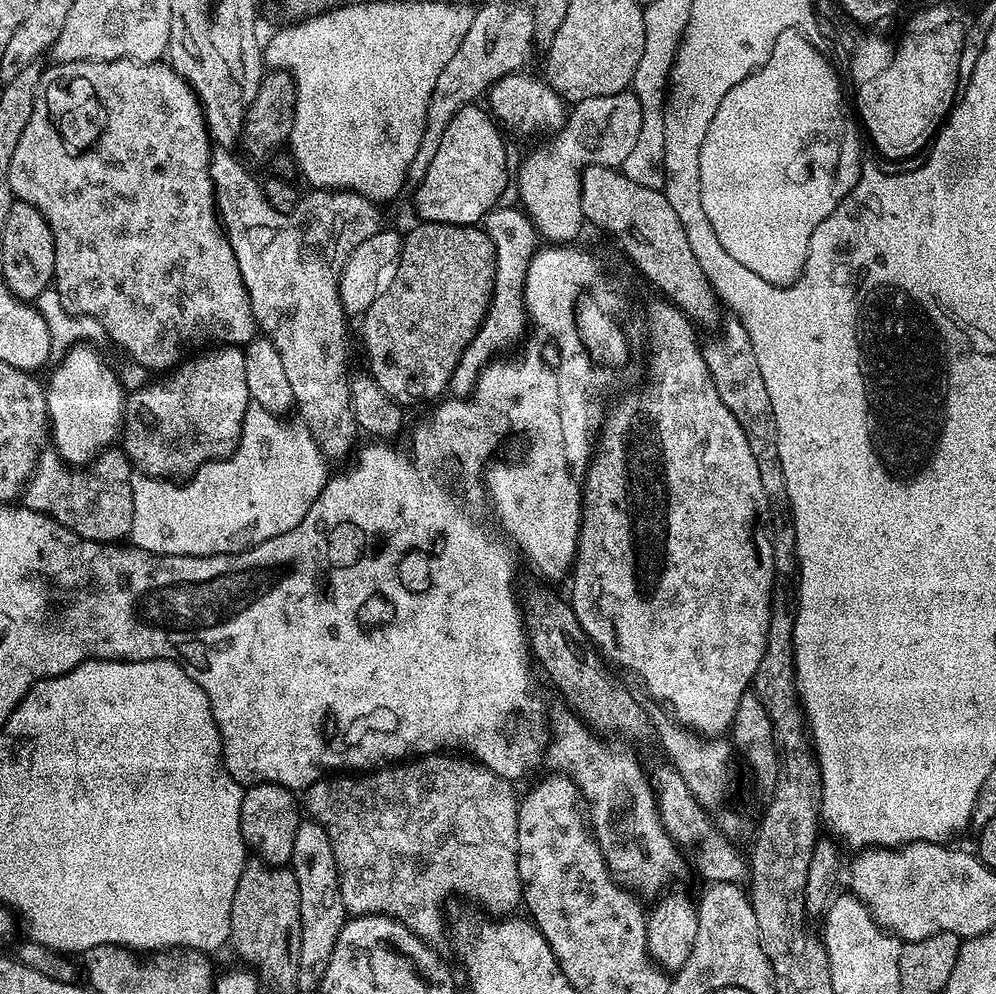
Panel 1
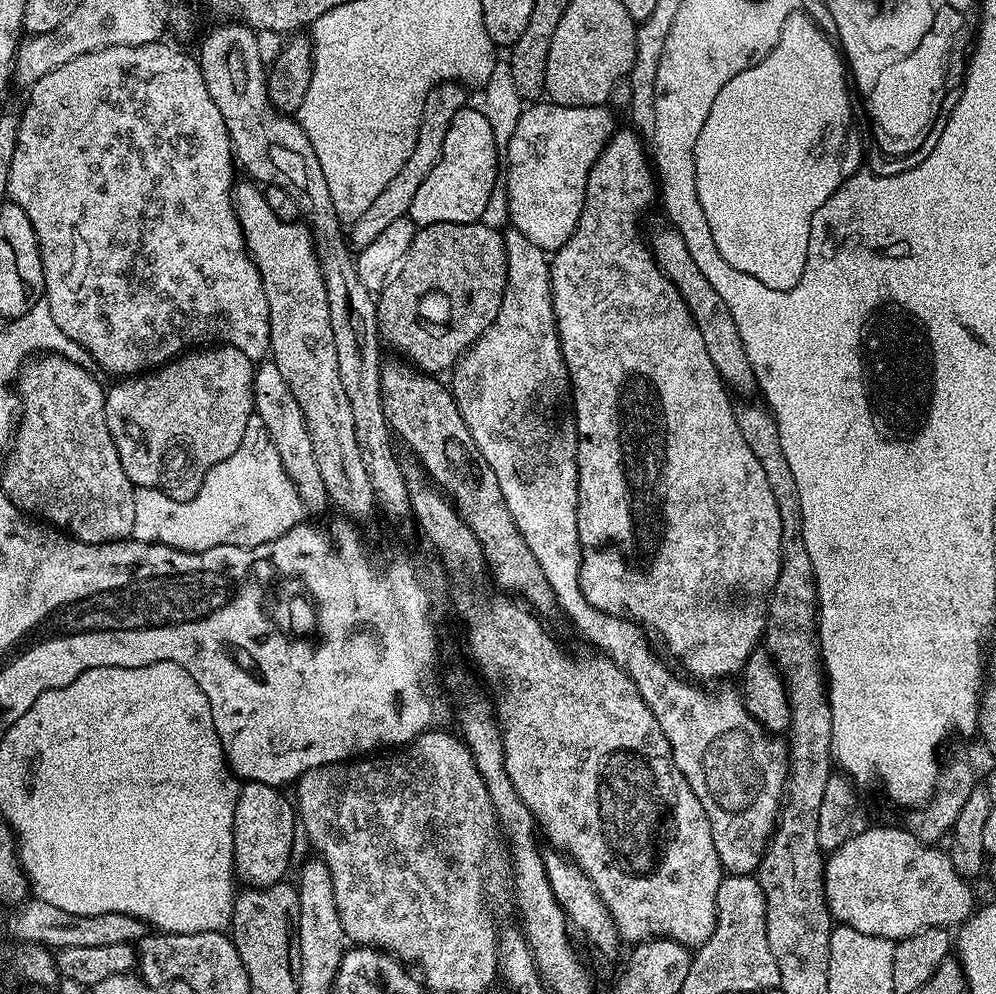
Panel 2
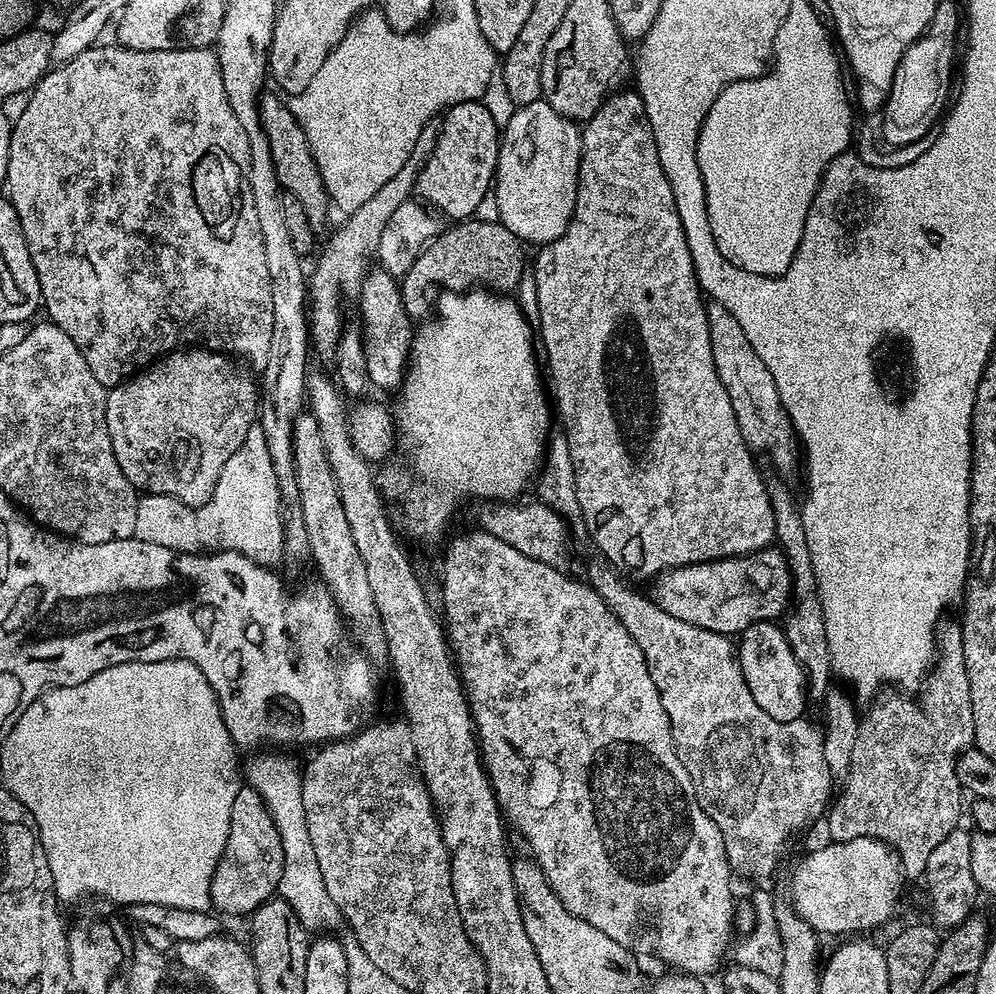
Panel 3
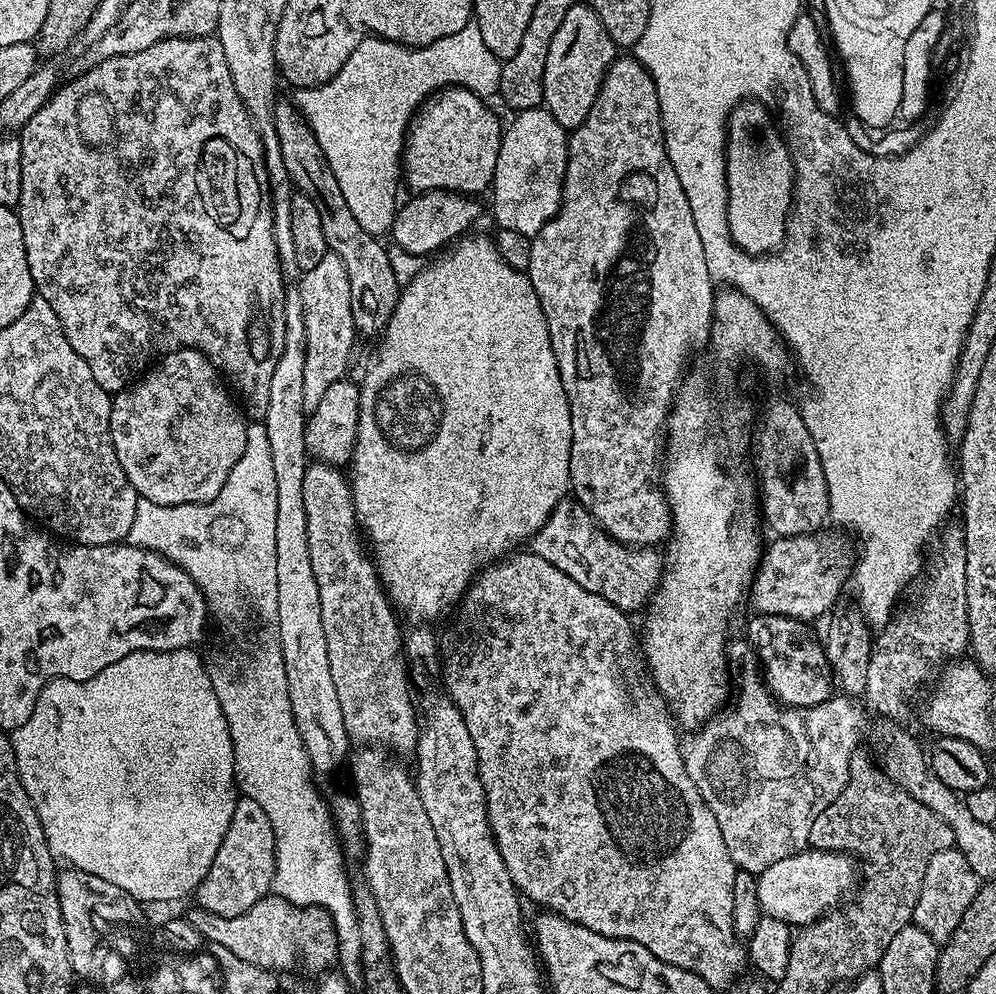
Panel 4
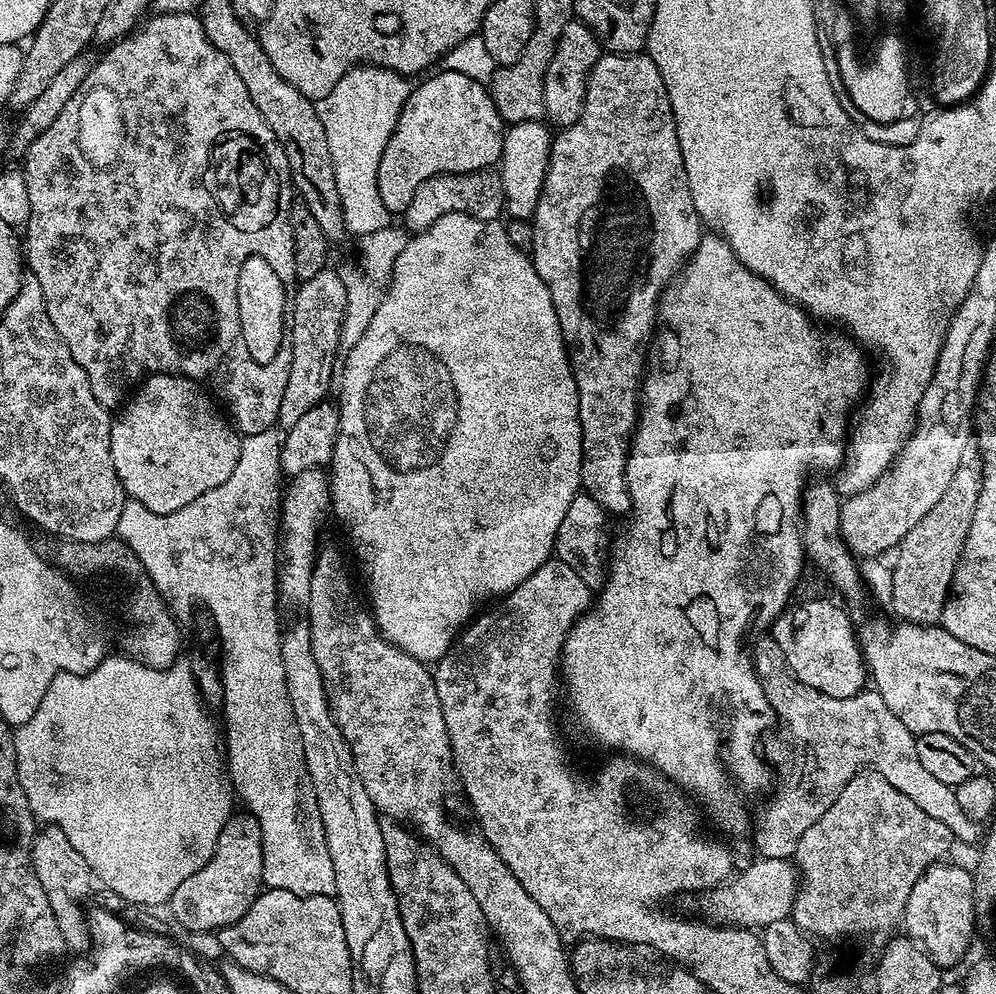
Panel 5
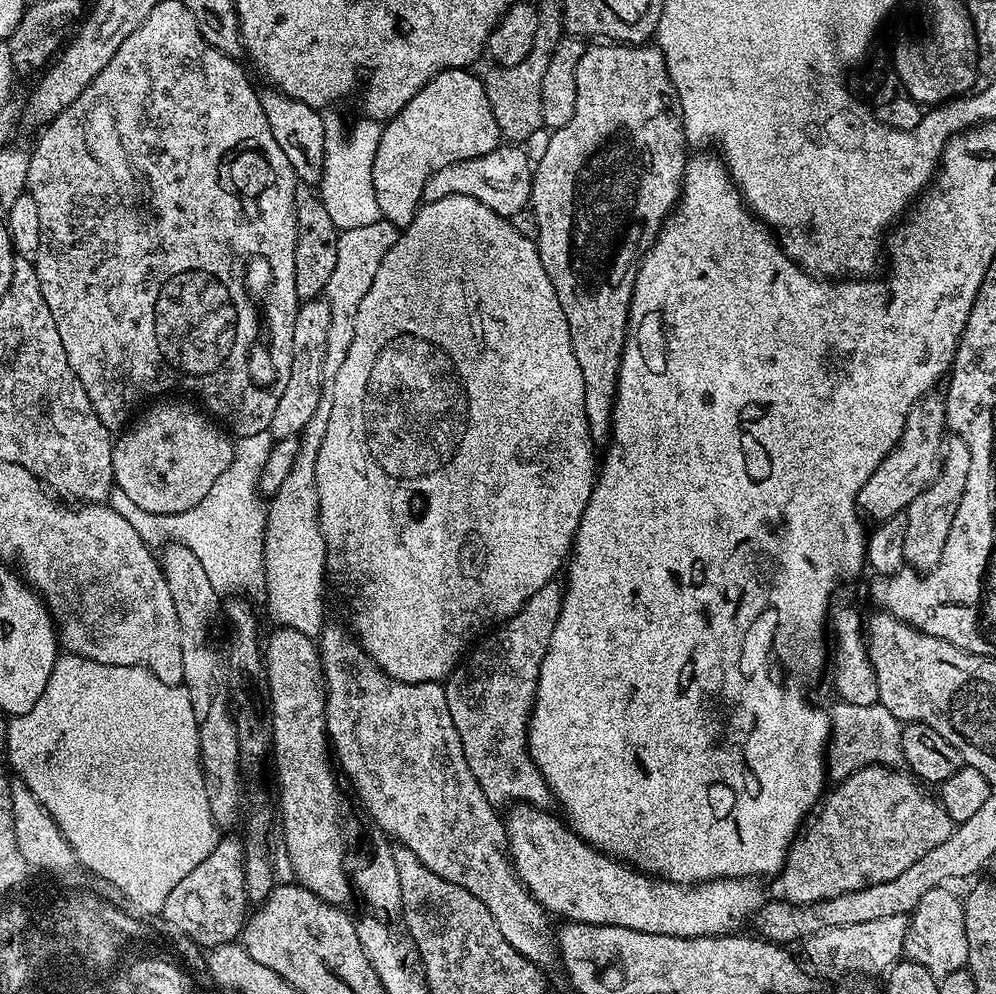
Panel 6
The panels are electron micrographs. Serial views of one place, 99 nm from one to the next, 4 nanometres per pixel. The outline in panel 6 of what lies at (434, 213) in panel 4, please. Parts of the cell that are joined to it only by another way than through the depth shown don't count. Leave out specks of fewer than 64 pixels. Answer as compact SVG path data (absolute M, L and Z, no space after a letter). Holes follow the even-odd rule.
M501 146L490 150L490 154L482 154L478 158L456 160L450 166L442 166L424 187L424 200L446 198L450 194L462 194L482 202L494 214L511 218L518 210L529 207L532 199L533 161L520 146Z

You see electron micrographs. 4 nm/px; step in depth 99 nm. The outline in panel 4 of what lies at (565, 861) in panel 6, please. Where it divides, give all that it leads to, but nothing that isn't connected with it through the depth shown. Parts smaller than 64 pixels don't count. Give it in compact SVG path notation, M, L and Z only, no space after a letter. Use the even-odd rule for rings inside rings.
M805 850L790 858L782 858L782 862L774 862L774 866L759 873L757 880L760 881L756 884L756 896L760 899L759 911L770 918L778 918L789 926L813 924L833 911L848 891L853 891L855 866L857 867L853 857L846 856L843 852Z

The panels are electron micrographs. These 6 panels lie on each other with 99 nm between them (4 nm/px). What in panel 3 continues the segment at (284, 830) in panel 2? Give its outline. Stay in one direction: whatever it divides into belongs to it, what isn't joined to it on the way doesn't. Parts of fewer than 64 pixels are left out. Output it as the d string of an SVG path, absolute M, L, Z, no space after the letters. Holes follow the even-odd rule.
M242 786L234 798L234 807L230 809L230 834L226 838L226 850L210 884L212 908L225 917L251 917L256 909L277 895L283 865L282 838L266 802L262 800L262 794Z

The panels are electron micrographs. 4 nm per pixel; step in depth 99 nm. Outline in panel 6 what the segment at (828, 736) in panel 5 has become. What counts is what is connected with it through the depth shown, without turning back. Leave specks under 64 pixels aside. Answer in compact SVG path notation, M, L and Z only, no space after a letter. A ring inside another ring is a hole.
M836 702L830 708L832 718L832 738L828 745L827 775L839 782L854 774L860 768L873 766L900 766L904 764L902 754L901 721L886 710L886 706L874 703L870 706L854 706Z

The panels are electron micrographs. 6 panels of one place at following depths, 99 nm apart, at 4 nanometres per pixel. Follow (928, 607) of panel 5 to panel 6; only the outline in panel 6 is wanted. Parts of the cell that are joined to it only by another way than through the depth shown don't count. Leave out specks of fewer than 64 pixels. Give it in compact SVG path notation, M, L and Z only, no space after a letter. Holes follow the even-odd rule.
M955 434L947 437L938 478L906 509L906 534L904 535L904 558L911 567L927 570L936 567L942 558L942 549L946 546L946 537L950 535L950 526L954 526L954 516L958 514L958 504L962 494L966 494L966 480L970 474L970 450L968 443Z

